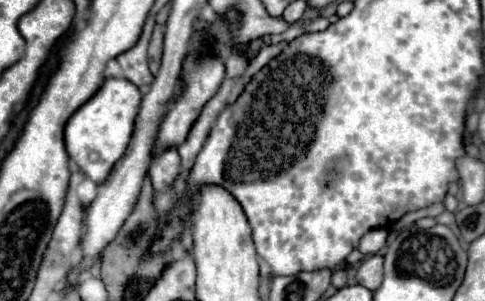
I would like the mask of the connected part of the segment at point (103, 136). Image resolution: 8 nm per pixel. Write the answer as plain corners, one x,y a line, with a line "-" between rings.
104,78
98,92
88,102
84,102
68,120
64,132
68,156
96,184
104,182
112,166
122,158
134,130
140,102
142,94
138,86
132,86
132,82
126,78

